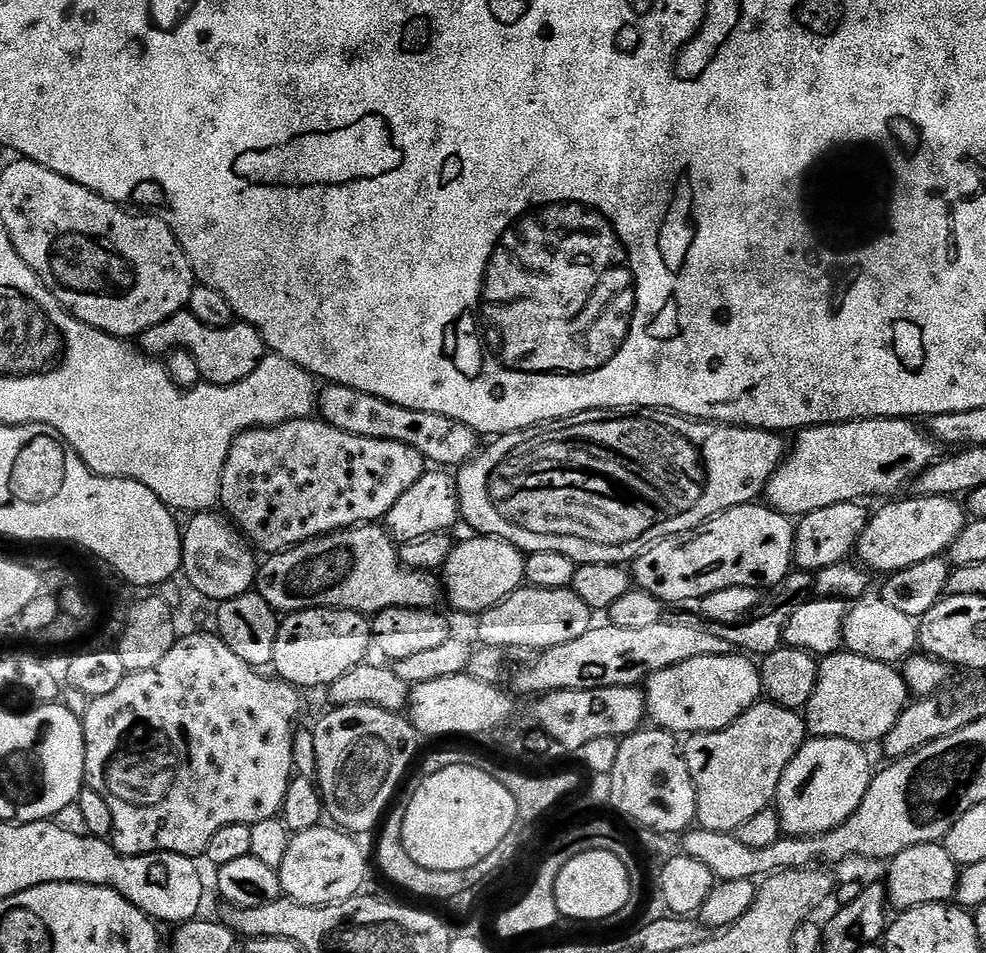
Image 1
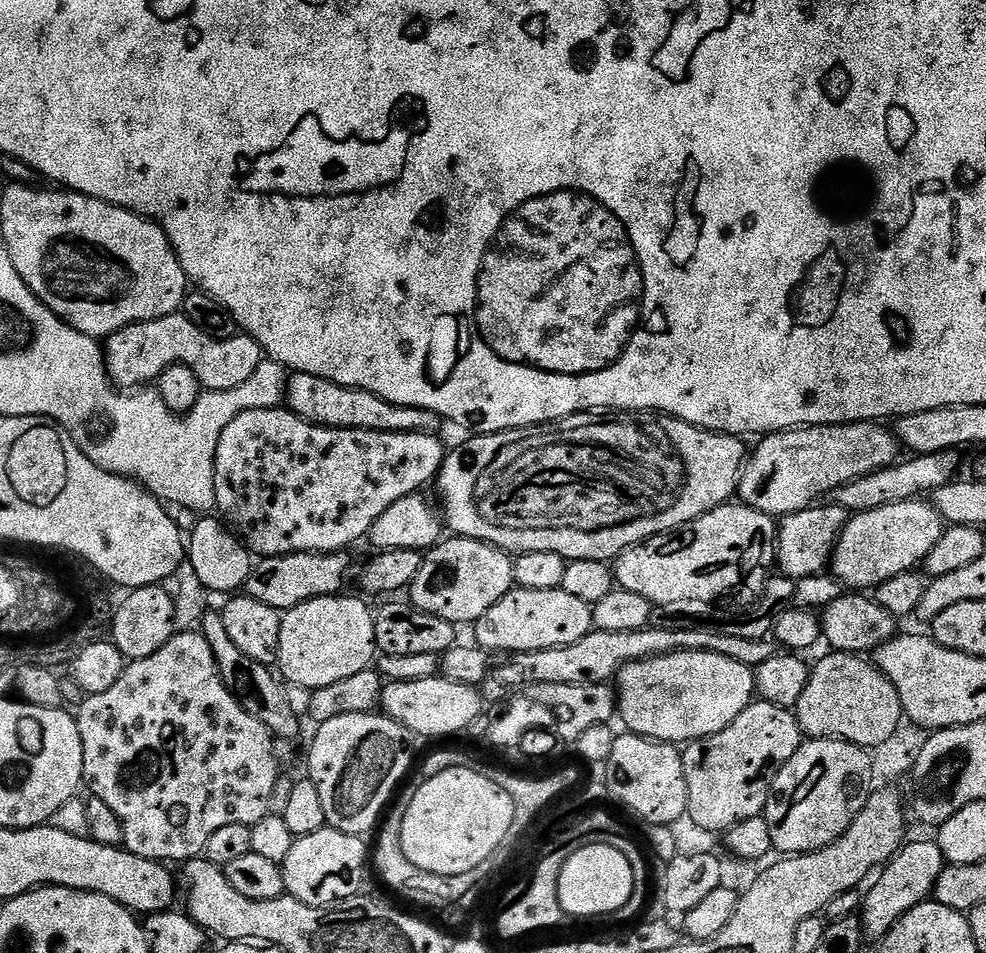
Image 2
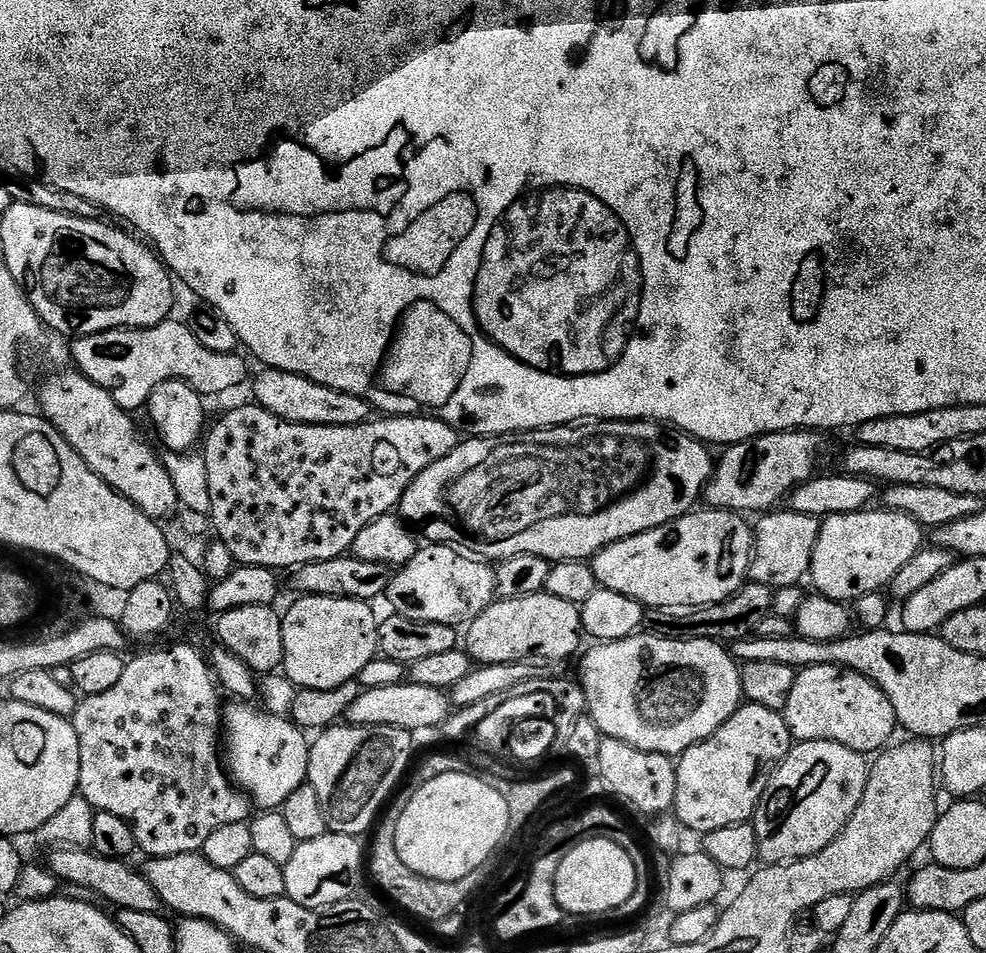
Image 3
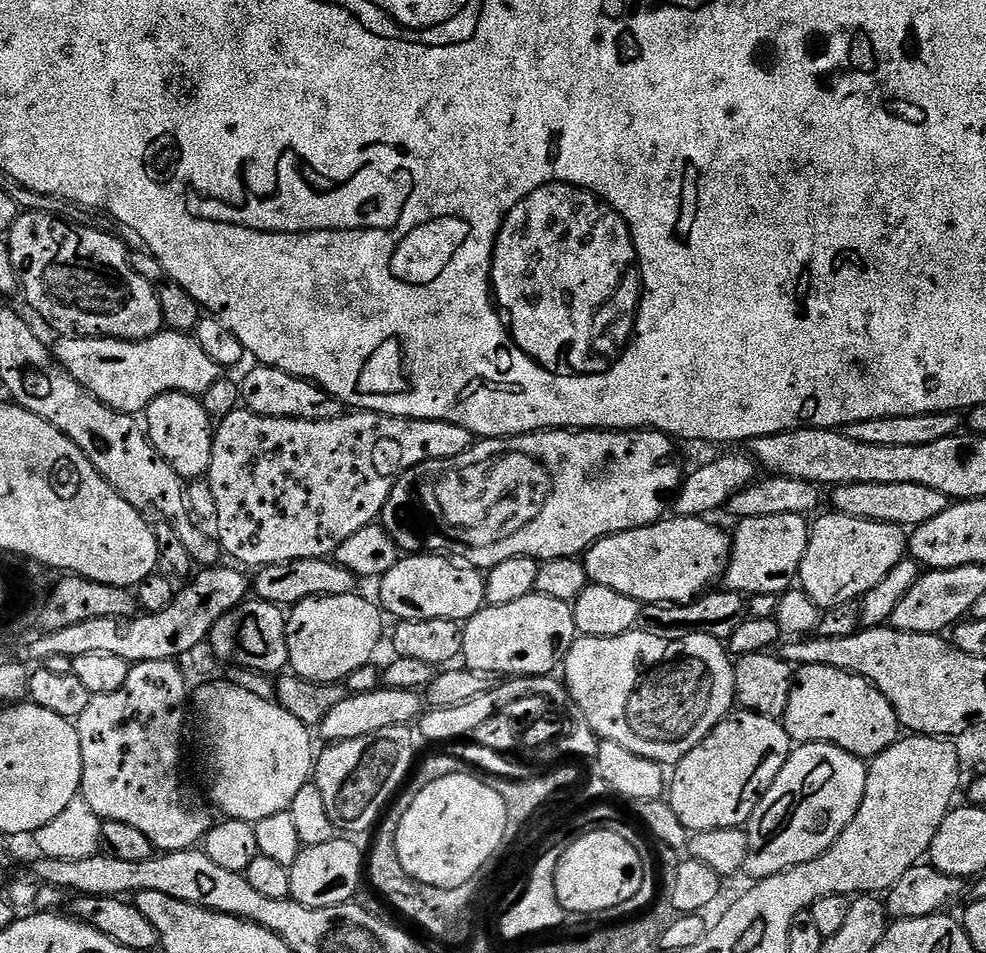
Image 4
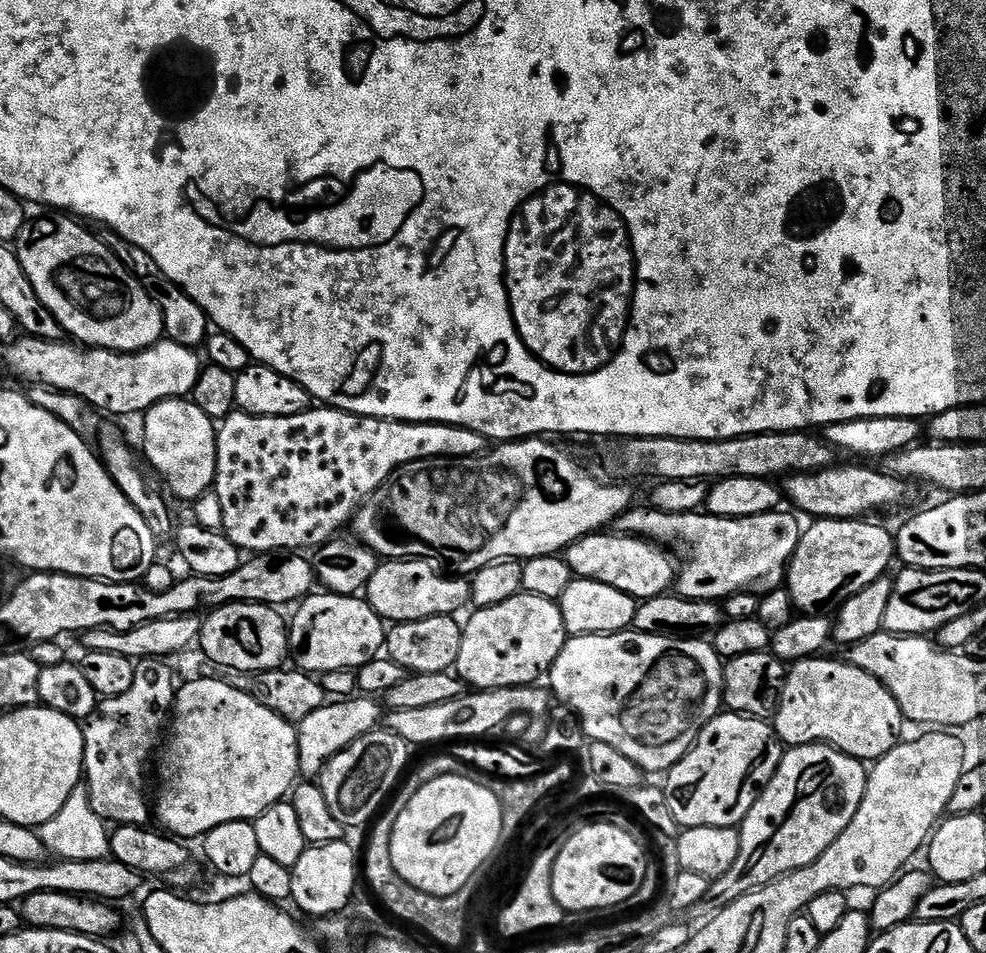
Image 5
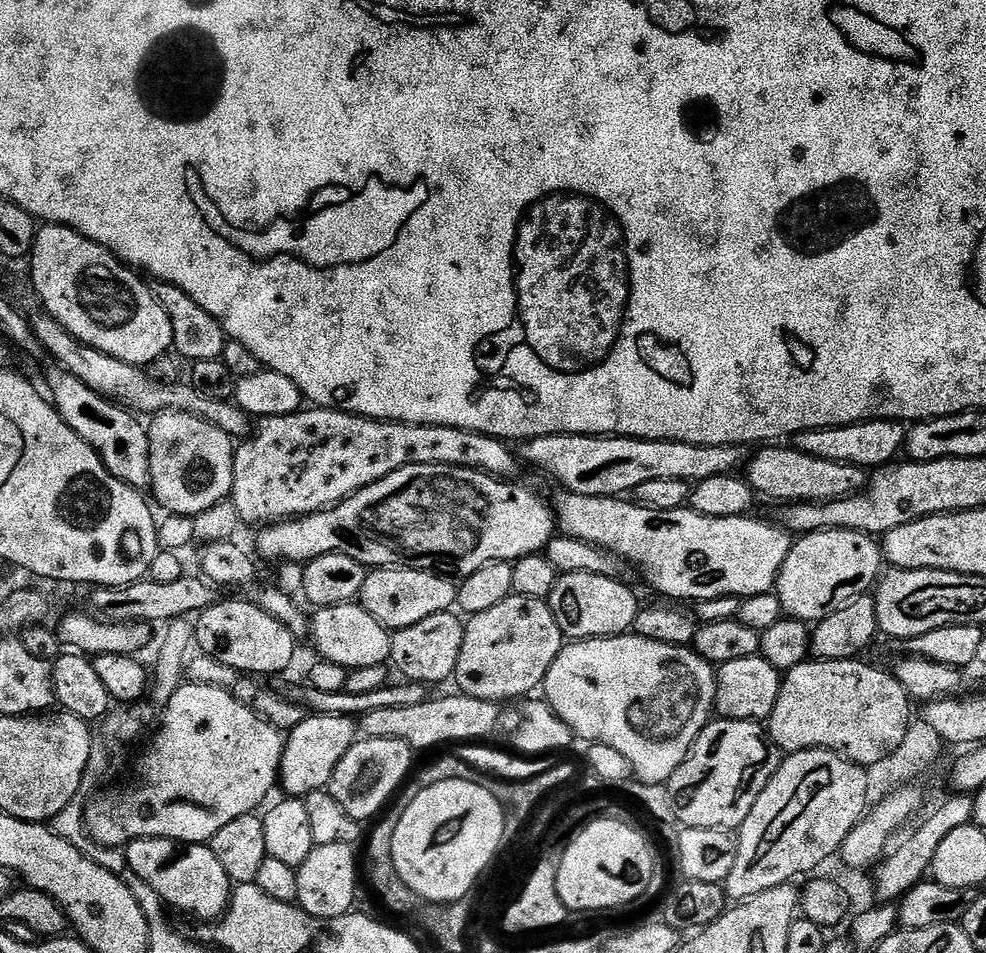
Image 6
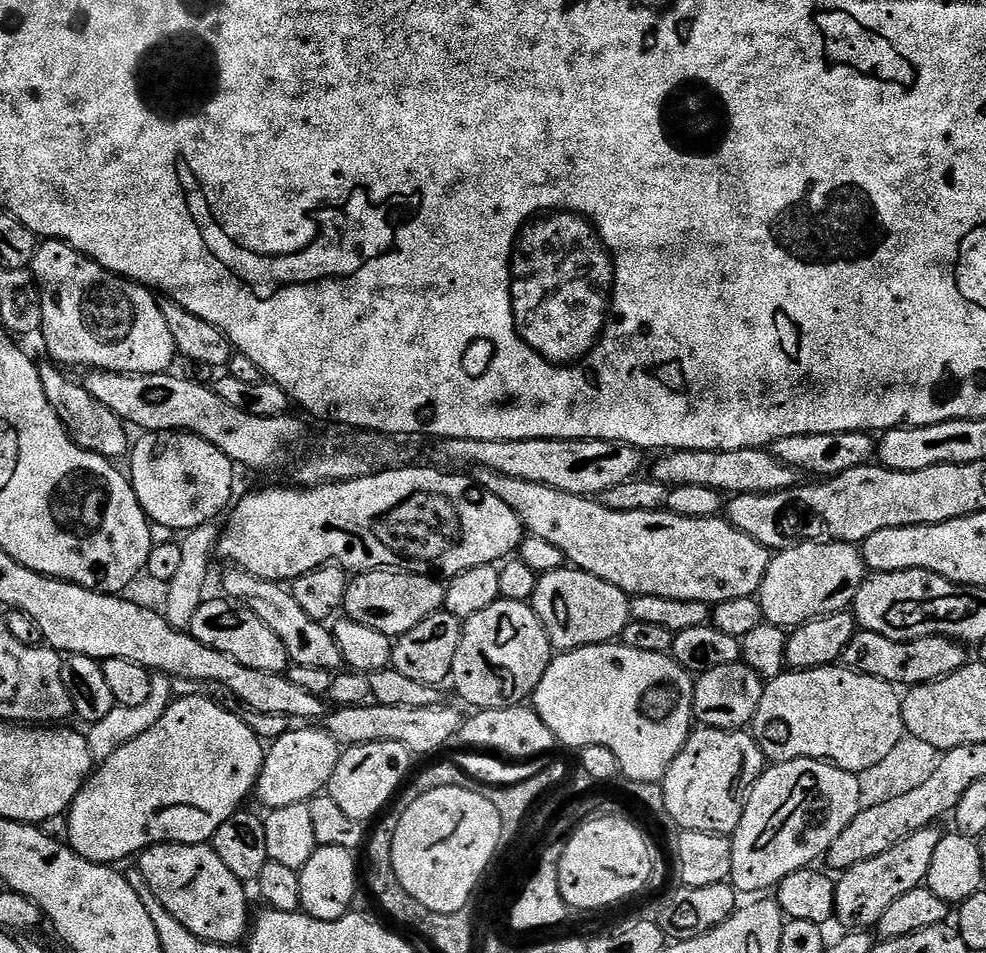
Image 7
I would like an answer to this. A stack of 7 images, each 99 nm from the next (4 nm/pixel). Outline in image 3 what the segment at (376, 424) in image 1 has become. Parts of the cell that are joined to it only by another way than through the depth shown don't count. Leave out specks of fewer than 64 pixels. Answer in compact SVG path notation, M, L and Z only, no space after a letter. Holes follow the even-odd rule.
M264 368L256 376L255 403L270 414L291 424L313 424L314 426L354 426L363 424L373 415L374 409L368 401L330 386L322 386L310 378L290 374L286 370Z

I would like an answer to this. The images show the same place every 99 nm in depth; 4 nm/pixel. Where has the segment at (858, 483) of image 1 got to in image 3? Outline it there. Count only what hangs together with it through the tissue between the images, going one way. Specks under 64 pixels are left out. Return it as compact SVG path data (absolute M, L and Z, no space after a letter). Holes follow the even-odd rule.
M793 430L790 432L771 432L756 436L740 444L729 444L719 453L718 467L715 469L711 484L708 485L702 500L707 507L723 508L725 512L767 514L777 506L783 505L794 489L817 475L816 463L820 460L820 436L816 430Z

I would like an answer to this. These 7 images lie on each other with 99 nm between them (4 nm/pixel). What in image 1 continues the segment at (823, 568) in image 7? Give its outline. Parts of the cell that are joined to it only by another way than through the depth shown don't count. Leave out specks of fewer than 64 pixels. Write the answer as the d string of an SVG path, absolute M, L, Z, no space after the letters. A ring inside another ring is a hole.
M913 495L911 499L893 499L888 502L893 504L886 505L877 516L875 513L869 519L858 545L858 560L863 567L876 574L901 572L918 562L944 556L954 538L962 534L966 523L966 508L959 499L917 495Z

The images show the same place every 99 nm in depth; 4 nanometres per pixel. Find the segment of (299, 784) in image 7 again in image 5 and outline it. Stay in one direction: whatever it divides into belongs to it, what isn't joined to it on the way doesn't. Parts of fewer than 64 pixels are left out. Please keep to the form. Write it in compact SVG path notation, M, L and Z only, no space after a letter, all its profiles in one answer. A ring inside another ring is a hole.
M344 698L339 702L329 702L324 707L314 710L310 718L299 721L298 724L300 776L319 777L324 767L339 752L349 748L355 740L362 738L367 732L377 731L381 720L381 705L372 698Z

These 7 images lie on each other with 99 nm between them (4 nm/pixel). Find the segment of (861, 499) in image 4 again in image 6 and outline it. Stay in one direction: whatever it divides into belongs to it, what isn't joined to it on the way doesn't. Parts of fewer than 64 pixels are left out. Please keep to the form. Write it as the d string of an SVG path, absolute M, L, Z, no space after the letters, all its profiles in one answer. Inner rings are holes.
M764 446L756 457L746 464L746 479L757 497L777 500L777 505L819 504L826 500L840 500L843 496L854 496L866 483L865 469L842 462L826 462L826 458L814 458L799 452L795 446Z

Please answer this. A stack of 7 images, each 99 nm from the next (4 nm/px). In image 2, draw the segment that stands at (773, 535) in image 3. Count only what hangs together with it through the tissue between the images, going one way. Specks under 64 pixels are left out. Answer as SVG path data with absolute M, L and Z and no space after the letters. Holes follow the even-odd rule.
M834 502L813 506L783 517L776 529L775 567L795 581L804 576L824 572L829 567L832 551L836 549L836 541L840 539L840 532L848 525L849 519L847 510Z

